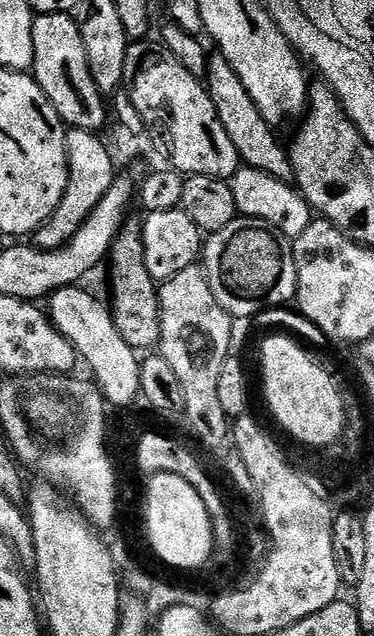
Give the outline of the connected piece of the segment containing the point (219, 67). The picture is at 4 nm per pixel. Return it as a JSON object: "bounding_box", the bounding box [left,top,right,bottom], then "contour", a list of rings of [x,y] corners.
{"bounding_box":[203,55,293,181],"contour":[[[220,55],[210,56],[209,74],[203,79],[203,84],[211,95],[211,103],[215,103],[215,111],[219,111],[219,123],[227,131],[231,143],[235,143],[235,151],[241,156],[242,162],[255,171],[263,171],[280,181],[293,181],[293,165],[289,161],[286,146],[276,137],[274,126],[259,115],[259,107],[255,107],[255,99],[247,95],[247,87],[243,87],[243,79],[235,75],[235,69],[227,59]]]}

